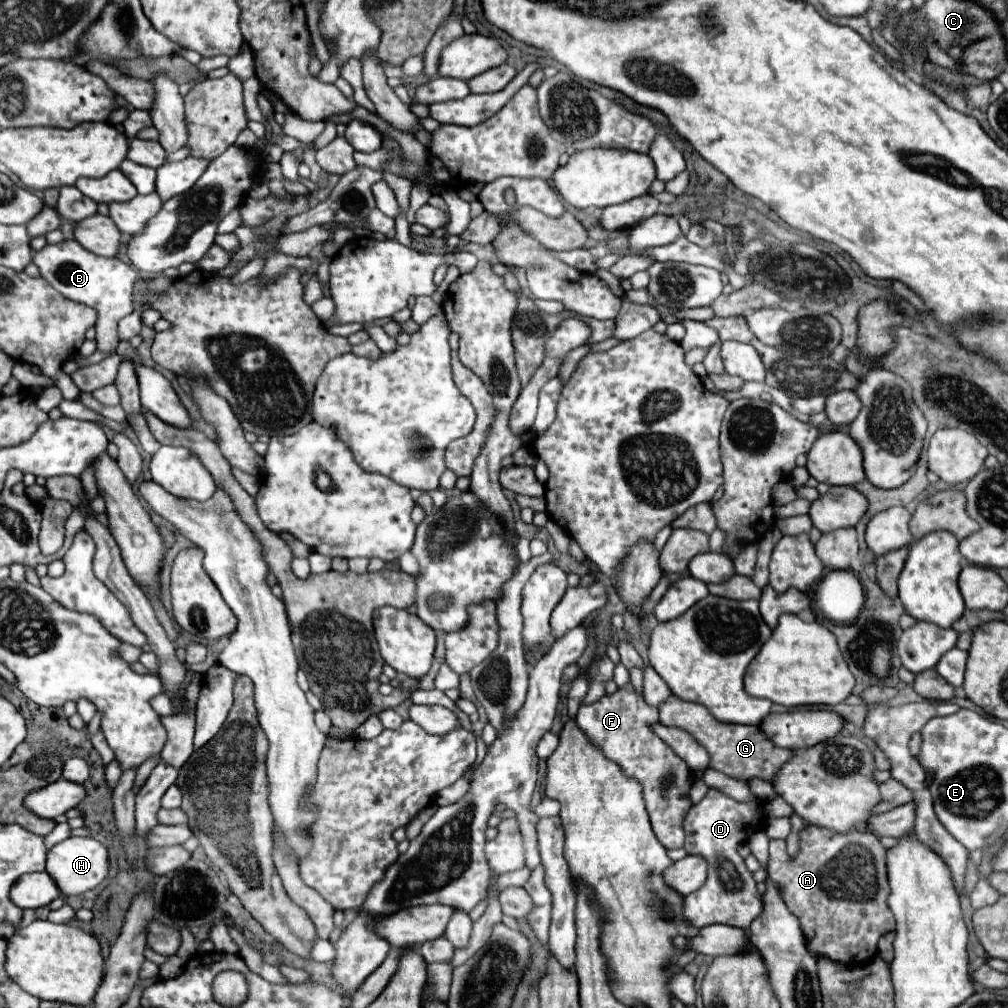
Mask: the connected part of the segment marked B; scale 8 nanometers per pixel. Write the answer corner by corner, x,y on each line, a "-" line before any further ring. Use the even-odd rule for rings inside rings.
62,241
56,245
46,245
42,251
34,253
36,267
40,275
56,287
64,297
84,303
98,311
96,321
96,351
100,353
116,353
118,347
118,321
132,313
132,281
142,275
136,273
130,265
122,263
116,257
98,257
76,241

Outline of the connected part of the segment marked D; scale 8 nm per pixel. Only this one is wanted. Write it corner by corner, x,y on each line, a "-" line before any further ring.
710,789
706,793
706,797
698,803
692,805
688,811
688,817
684,819
684,831
686,831
686,845
684,849
688,851
688,855
702,855
708,861
708,879
702,885
702,889
698,889
696,893
686,895
686,903
684,903
684,915
686,919
696,925
696,927
706,927
712,923
724,923
724,925
732,925
732,927
740,927
740,929
748,929
748,925
762,913
764,903
762,903
762,895
756,889
756,881
752,877
752,873
746,869
744,859
736,853
738,843
742,843
744,839
748,839
752,833
756,833
764,823
764,809
760,801
752,801
752,803
740,803
730,799
728,795

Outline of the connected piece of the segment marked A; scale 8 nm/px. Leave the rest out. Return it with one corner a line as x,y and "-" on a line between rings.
814,825
802,829
800,853
796,859
790,859
786,855
784,839
770,839
768,877
782,887
784,903
800,919
800,925
808,941
808,951
814,957
826,955
828,959
844,965
864,965
868,963
868,959
878,955
878,939
894,931
896,927
894,915
886,903
890,895
886,853
888,849
872,833
850,833
848,837
838,837
834,833
828,833
828,829
816,829

